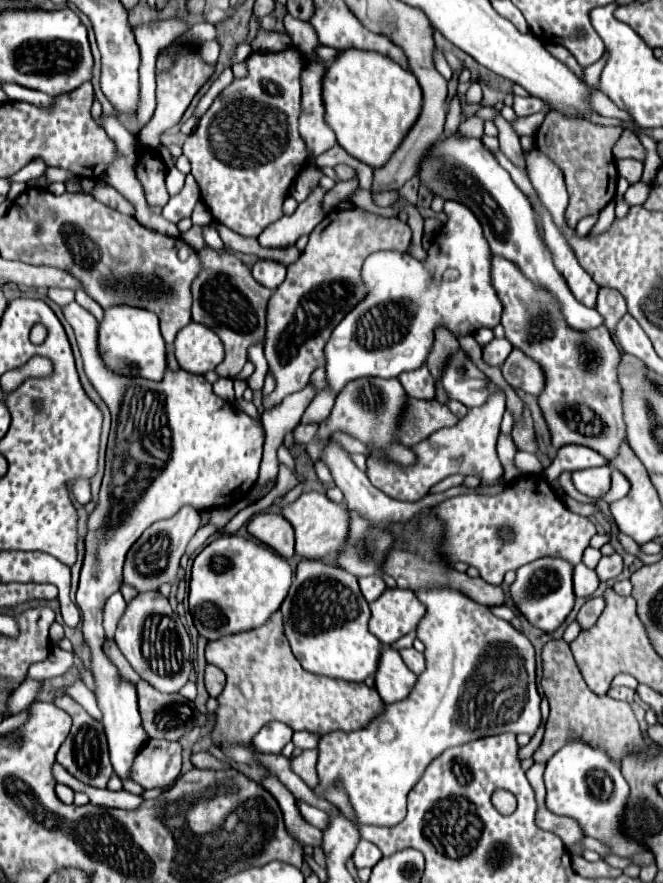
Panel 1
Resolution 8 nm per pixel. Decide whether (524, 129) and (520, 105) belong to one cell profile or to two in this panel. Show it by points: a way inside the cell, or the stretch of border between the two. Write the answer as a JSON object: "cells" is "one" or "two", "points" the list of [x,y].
{"cells":"two","points":[[515,118],[529,117],[533,114],[536,114],[537,112],[542,112],[546,110],[544,101]]}

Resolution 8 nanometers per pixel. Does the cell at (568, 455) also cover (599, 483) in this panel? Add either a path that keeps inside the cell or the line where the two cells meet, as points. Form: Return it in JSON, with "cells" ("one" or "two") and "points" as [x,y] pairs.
{"cells":"two","points":[[572,473],[579,470],[586,470],[589,468],[596,468],[610,464]]}

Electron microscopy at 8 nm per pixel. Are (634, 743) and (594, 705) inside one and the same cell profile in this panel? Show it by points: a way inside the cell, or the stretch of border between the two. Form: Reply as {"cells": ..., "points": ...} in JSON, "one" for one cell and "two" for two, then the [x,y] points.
{"cells":"one","points":[[608,729]]}

